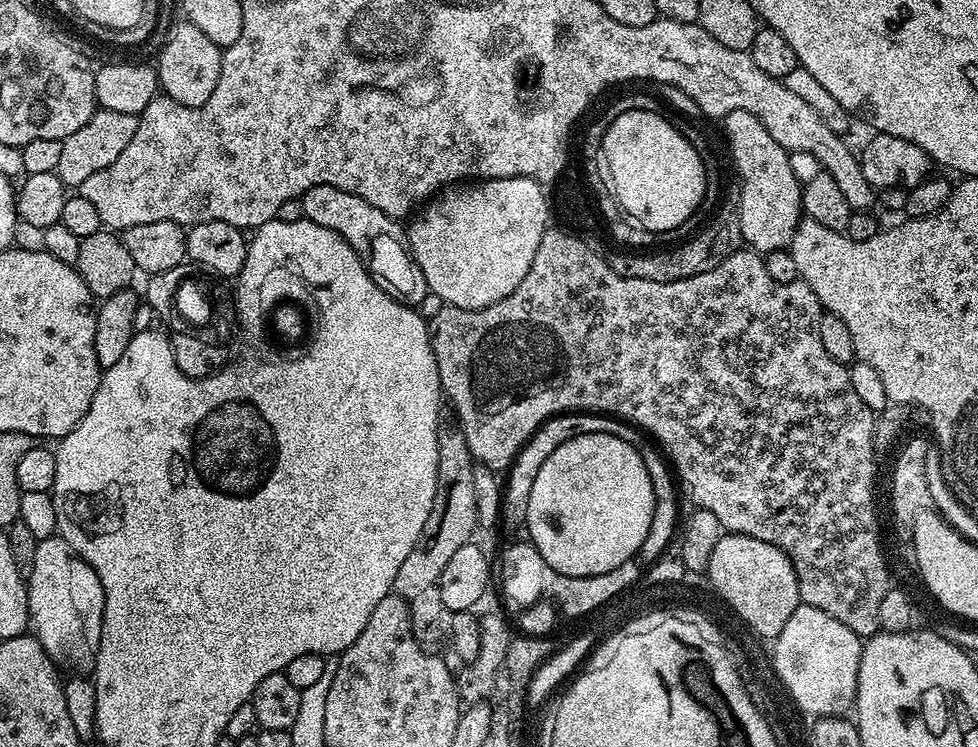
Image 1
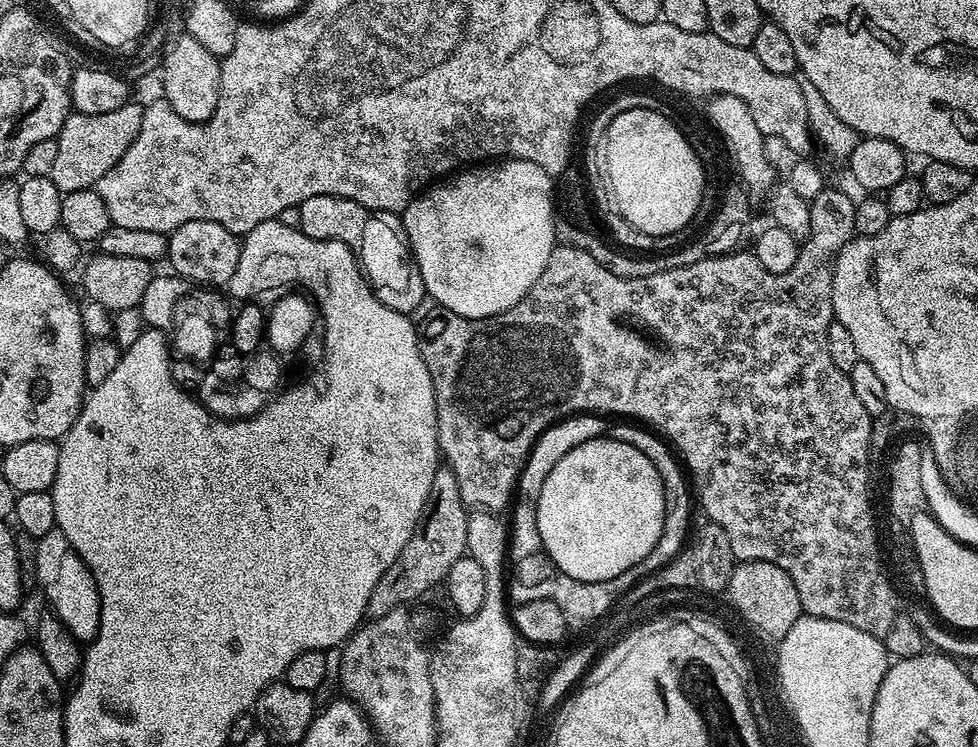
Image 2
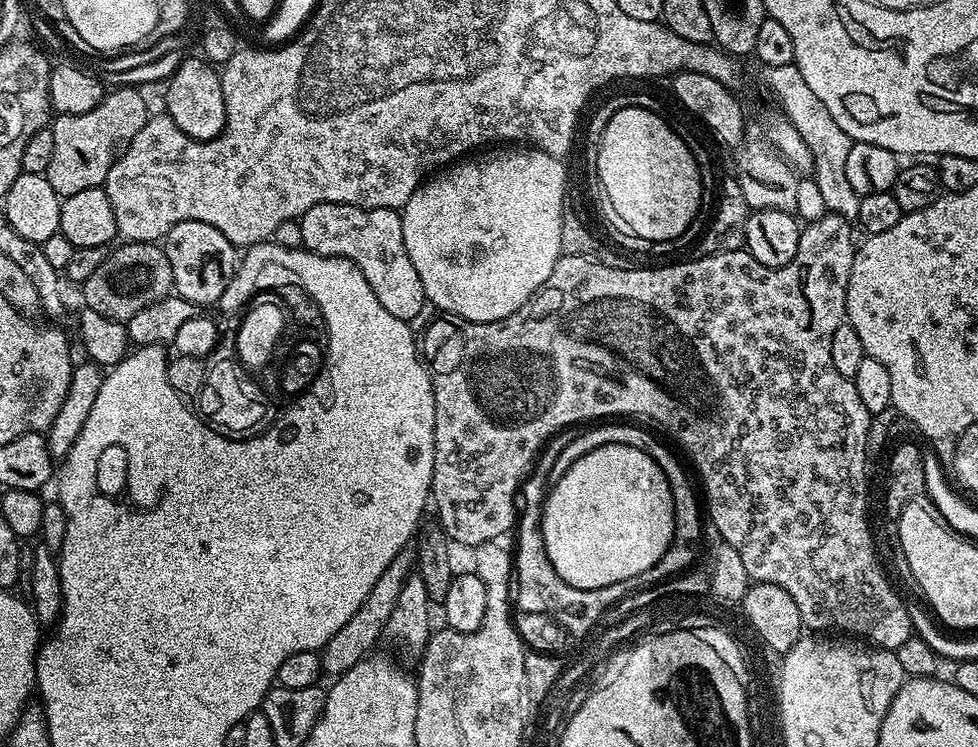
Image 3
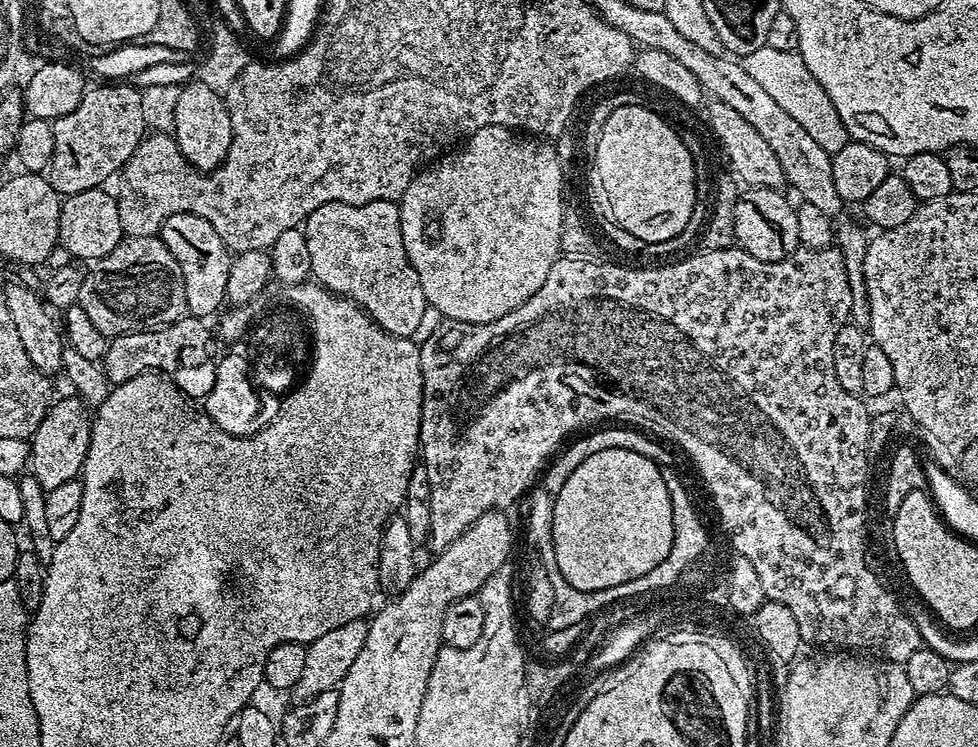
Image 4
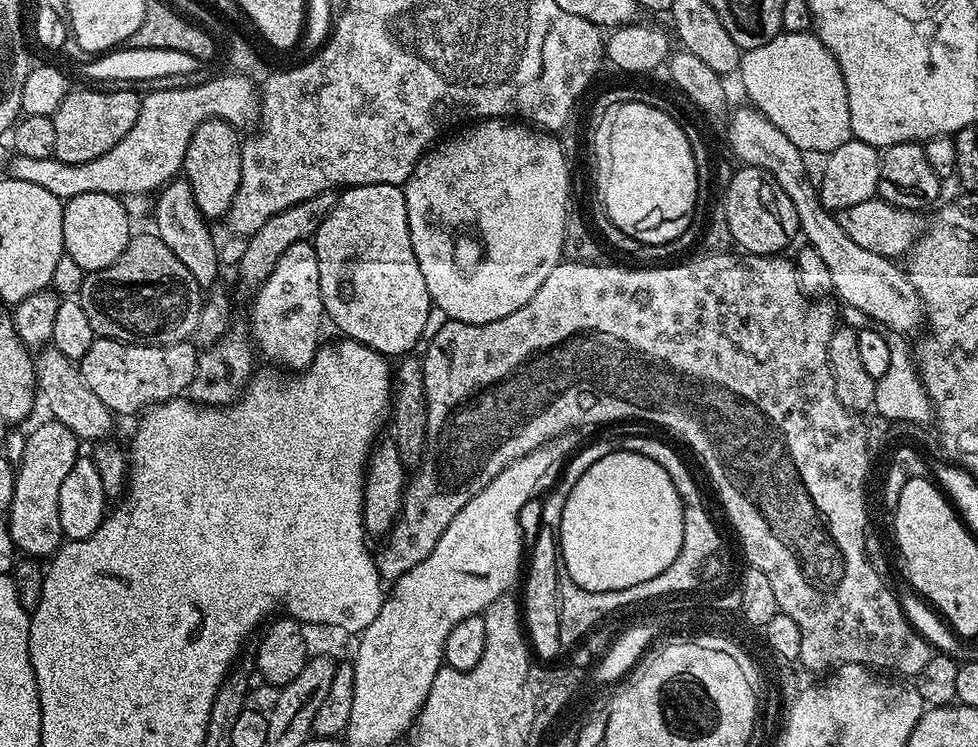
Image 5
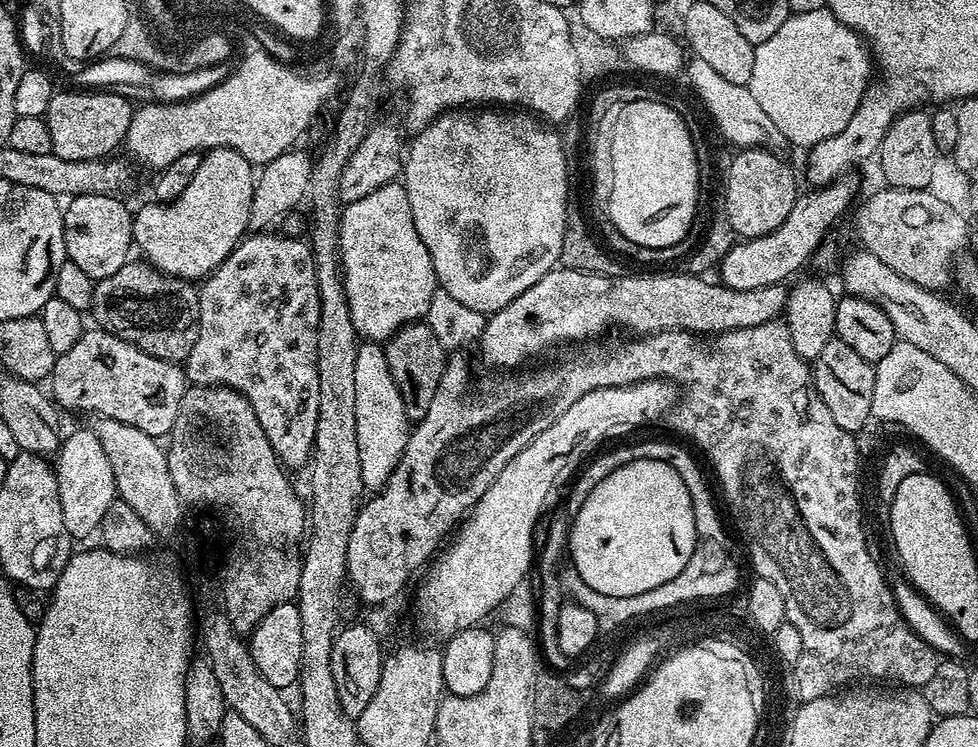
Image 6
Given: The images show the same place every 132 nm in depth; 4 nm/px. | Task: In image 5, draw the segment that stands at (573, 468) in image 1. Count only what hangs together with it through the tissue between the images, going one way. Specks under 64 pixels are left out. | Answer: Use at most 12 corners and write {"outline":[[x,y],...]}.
{"outline":[[653,457],[574,482],[559,555],[586,591],[661,574],[684,504]]}

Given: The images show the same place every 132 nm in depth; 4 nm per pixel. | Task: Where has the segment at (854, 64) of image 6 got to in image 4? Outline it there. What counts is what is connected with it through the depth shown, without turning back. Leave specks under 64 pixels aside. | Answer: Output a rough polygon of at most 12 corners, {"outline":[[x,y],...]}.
{"outline":[[799,51],[743,56],[752,75],[831,154],[850,143]]}

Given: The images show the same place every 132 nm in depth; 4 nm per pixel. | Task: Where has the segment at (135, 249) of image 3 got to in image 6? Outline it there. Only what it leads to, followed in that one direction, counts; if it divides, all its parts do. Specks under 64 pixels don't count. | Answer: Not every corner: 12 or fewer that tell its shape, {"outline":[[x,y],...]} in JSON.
{"outline":[[129,262],[94,283],[104,331],[154,358],[187,360],[195,283]]}

